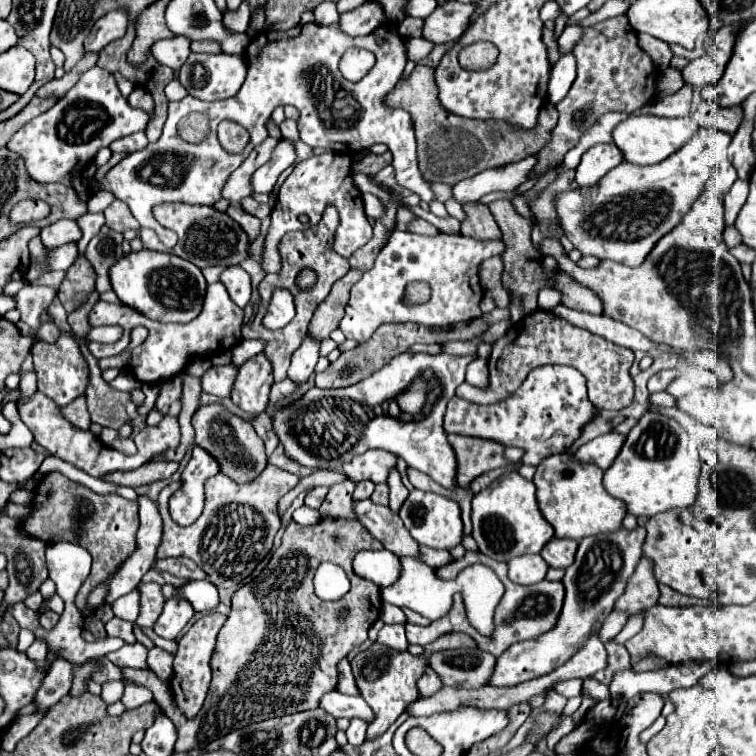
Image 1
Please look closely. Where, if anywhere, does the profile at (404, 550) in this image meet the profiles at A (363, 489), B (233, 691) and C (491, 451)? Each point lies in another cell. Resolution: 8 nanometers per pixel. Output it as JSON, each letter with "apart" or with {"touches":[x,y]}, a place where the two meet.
{"A":{"touches":[362,500]},"B":{"touches":[370,533]},"C":"apart"}

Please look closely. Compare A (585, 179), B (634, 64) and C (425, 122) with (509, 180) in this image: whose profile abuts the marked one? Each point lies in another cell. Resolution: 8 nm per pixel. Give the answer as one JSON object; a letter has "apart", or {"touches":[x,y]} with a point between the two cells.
{"A":"apart","B":{"touches":[533,166]},"C":{"touches":[494,168]}}

